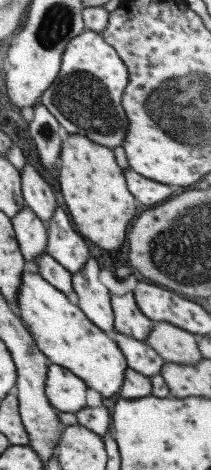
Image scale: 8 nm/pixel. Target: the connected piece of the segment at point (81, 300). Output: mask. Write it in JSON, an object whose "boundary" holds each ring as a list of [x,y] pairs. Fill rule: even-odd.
{"boundary":[[[89,258],[79,270],[70,273],[73,300],[81,312],[103,333],[110,334],[114,316],[108,288],[101,284],[95,259]]]}

